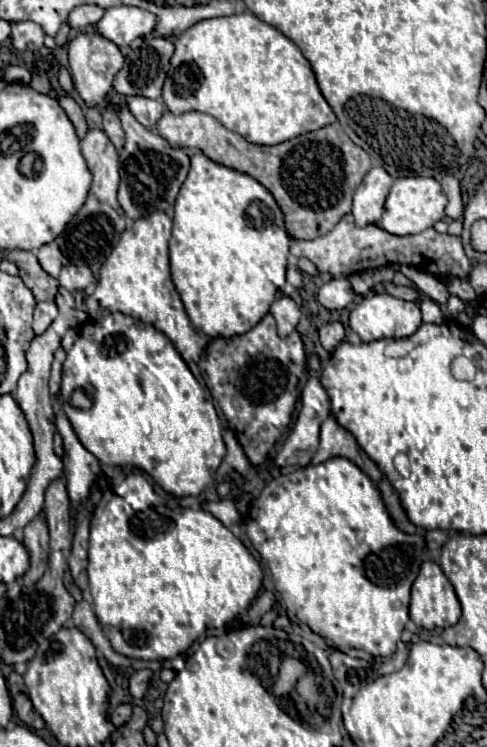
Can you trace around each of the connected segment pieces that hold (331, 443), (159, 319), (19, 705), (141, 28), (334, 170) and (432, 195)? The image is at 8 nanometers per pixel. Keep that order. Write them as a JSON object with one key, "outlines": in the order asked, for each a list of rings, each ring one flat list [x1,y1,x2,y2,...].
{"outlines":[[[328,416,328,420,322,424,322,432,320,432,320,448,316,452,316,456,312,458,312,464,320,464,326,462,328,458,334,456,344,456,350,458,350,462,354,462,366,476,372,478,374,484,378,484,382,480,382,472,378,470,378,466,368,458,368,454,358,446,358,442,354,440,354,436,344,430,334,416]],[[154,210,152,214,134,220,132,226,120,234,118,244,100,266,98,284,94,292,86,298,86,306,88,314,94,320,98,320,98,314,102,312,122,312,146,324,152,324,172,340,172,344,186,362,198,362,210,338,198,334,192,328,180,294,176,292,176,286,172,282,168,262,170,232,172,218,162,210]],[[16,694,14,698,14,710,18,714,18,718,26,724,26,726,32,726,32,728,44,728,44,720,40,718,40,714,32,708,32,702,26,694]],[[136,6,108,8,96,22,96,30,116,46,128,46,134,38,148,36,154,30,154,14,138,10]],[[166,110,156,122,156,130,174,148,200,148,210,160,256,178,272,192,284,214,286,230,296,240,310,240,330,232,334,224,350,212,354,190,372,166,370,154,354,144,338,122,276,146,250,144,240,134,224,128,216,118,202,112,184,112,176,116]],[[408,176,394,180,394,186,386,198,384,214,380,218,380,228,384,228,390,234,396,236,408,236,418,234,430,226,434,226,444,216,446,206,446,194,442,192,442,186,434,178,422,178,422,176]]]}

